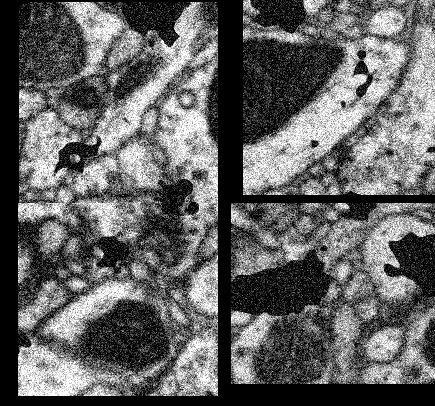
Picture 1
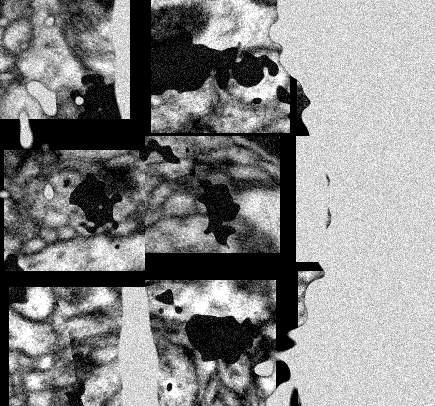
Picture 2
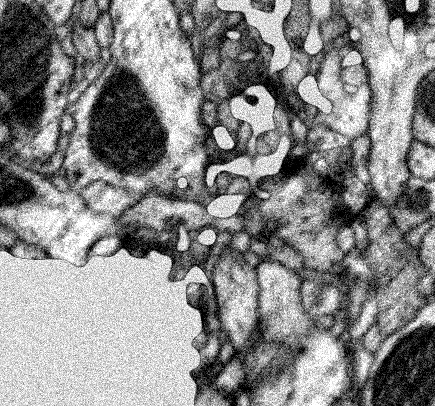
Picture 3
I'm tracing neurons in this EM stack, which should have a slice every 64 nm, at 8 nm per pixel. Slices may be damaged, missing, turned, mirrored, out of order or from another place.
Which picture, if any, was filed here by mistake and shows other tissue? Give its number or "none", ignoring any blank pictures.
none

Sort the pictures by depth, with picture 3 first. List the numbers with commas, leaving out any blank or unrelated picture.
3, 2, 1

